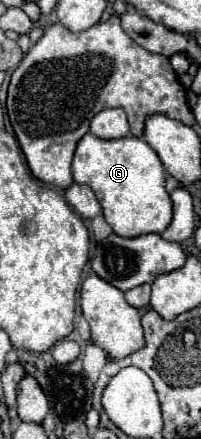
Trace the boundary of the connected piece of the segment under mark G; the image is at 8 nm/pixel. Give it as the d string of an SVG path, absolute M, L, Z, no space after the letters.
M86 133L76 145L72 177L76 183L92 187L102 203L104 219L120 237L162 233L172 221L172 201L164 187L164 165L156 151L138 137L100 139Z

